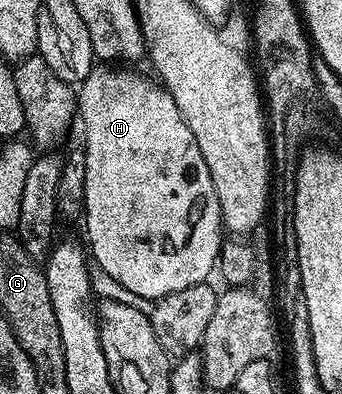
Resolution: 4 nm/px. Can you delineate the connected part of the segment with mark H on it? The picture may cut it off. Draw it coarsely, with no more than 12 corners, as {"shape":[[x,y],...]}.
{"shape":[[162,83],[77,87],[89,255],[136,300],[208,282],[209,165]]}

